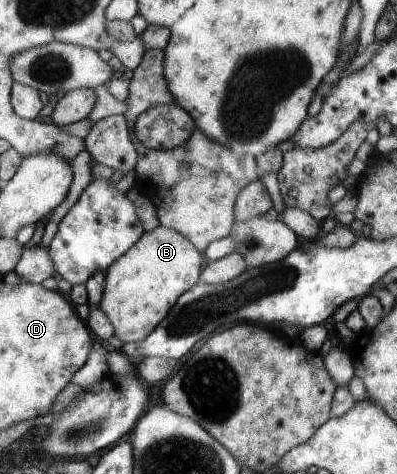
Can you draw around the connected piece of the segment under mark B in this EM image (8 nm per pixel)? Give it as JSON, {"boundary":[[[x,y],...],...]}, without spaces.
{"boundary":[[[158,225],[143,232],[132,247],[114,259],[103,274],[102,312],[120,342],[140,342],[166,318],[177,298],[200,278],[205,260],[185,236]]]}

